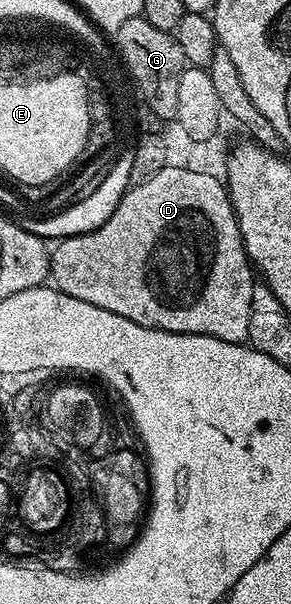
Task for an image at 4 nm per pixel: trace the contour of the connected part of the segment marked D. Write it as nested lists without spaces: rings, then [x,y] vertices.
[[[167,164],[156,175],[150,176],[145,183],[131,187],[122,196],[118,208],[114,208],[114,216],[106,220],[98,228],[85,234],[75,234],[69,238],[59,239],[51,247],[48,260],[51,285],[66,292],[66,296],[74,296],[74,300],[86,300],[86,304],[94,304],[94,308],[106,308],[106,312],[115,312],[118,316],[126,316],[126,320],[134,320],[134,324],[142,324],[151,330],[165,330],[175,334],[201,334],[214,336],[227,342],[248,342],[250,332],[250,300],[254,296],[257,283],[254,278],[254,267],[244,250],[244,241],[240,235],[240,225],[232,207],[232,198],[228,194],[227,185],[220,182],[212,174],[204,170],[187,170],[184,166]]]

